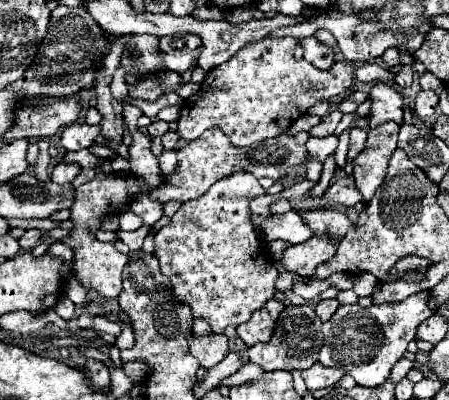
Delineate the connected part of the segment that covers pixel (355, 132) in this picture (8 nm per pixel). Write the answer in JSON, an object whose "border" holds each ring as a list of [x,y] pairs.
{"border":[[[351,129],[351,147],[349,147],[349,153],[347,153],[347,159],[353,161],[357,157],[357,153],[361,153],[361,145],[365,145],[365,137],[367,137],[367,131],[363,129]]]}

